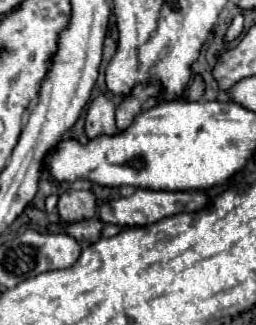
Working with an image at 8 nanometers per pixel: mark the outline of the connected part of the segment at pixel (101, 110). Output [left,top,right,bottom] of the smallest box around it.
[85,93,115,139]

